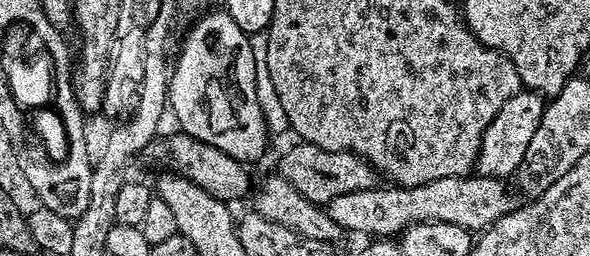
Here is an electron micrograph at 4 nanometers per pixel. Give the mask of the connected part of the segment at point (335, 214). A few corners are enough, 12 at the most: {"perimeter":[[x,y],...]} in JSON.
{"perimeter":[[500,178],[339,195],[325,215],[377,239],[419,222],[479,233],[514,208]]}

